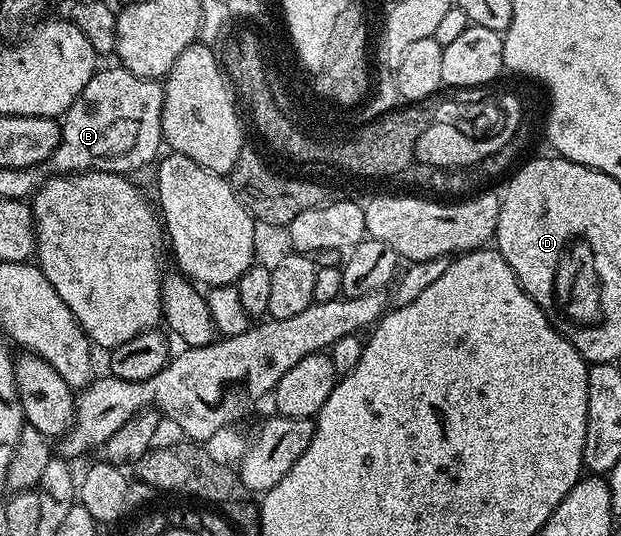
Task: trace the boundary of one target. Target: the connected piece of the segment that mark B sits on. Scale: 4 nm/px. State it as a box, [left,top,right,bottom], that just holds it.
[47,64,164,176]

